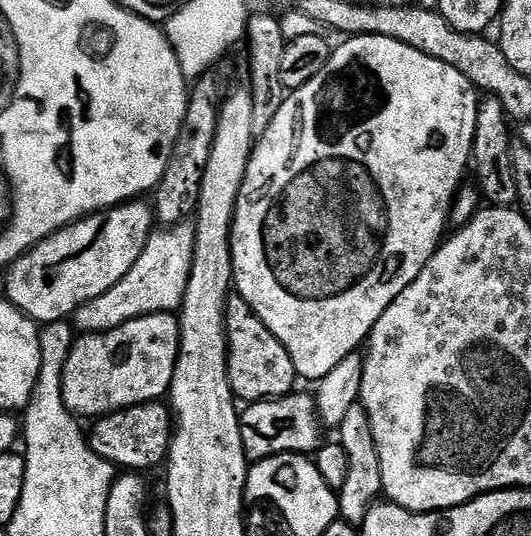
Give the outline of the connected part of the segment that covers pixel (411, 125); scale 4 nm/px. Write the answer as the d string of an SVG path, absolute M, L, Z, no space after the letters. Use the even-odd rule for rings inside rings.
M360 34L345 39L343 46L335 45L330 58L310 80L297 90L287 93L280 112L268 128L255 141L246 165L242 187L234 205L234 222L230 226L230 255L234 265L233 289L237 297L247 302L256 316L284 344L299 379L307 378L317 384L346 356L357 351L369 339L370 331L384 316L384 312L420 276L428 260L438 251L447 233L446 221L450 218L450 205L462 186L462 177L472 162L476 136L479 91L463 74L448 64L416 52L400 40L379 34Z

